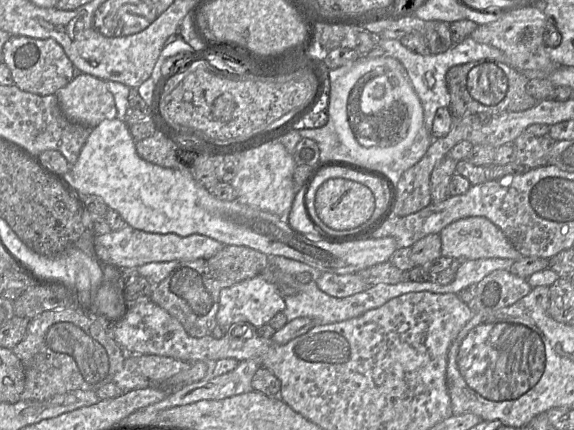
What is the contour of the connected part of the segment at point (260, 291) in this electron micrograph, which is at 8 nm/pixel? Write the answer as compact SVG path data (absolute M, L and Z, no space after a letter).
M262 275L241 281L233 286L223 288L219 295L217 324L227 330L235 323L247 322L255 328L269 324L278 313L285 310L284 296L278 286Z

